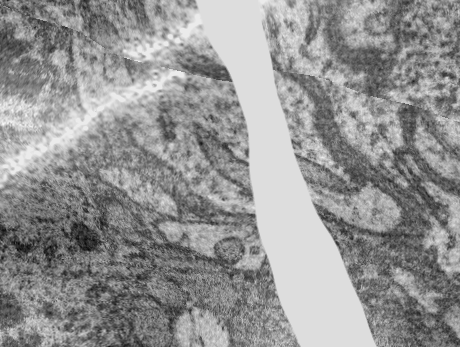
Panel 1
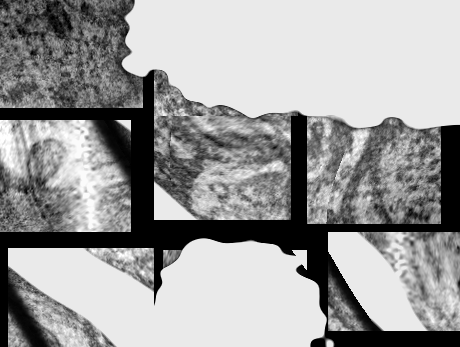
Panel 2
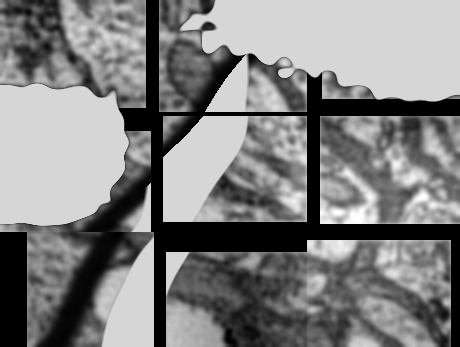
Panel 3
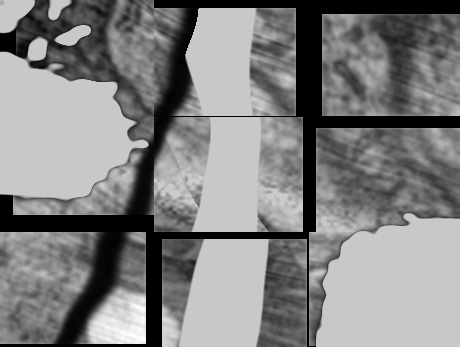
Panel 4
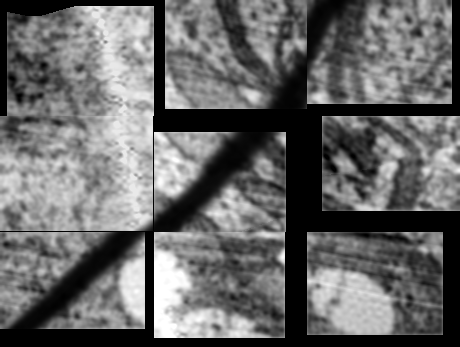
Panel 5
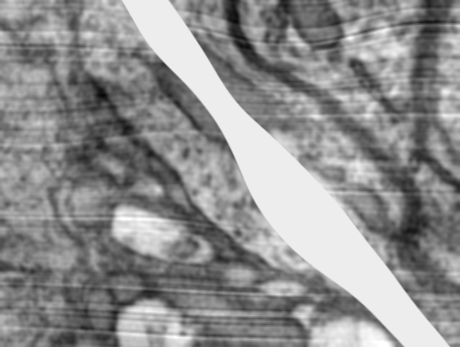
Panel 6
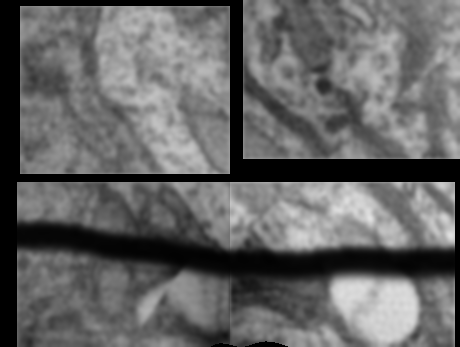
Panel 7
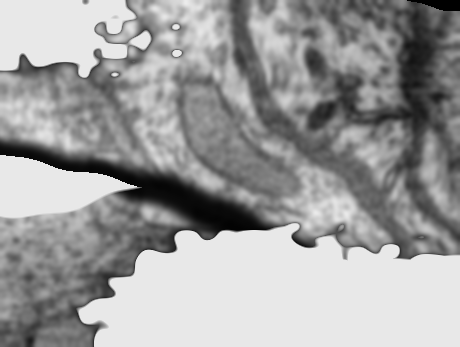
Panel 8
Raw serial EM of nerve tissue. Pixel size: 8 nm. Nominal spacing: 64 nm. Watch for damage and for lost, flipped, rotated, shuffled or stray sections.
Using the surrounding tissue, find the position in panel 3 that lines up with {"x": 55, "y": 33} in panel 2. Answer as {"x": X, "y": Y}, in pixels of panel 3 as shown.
{"x": 72, "y": 244}

